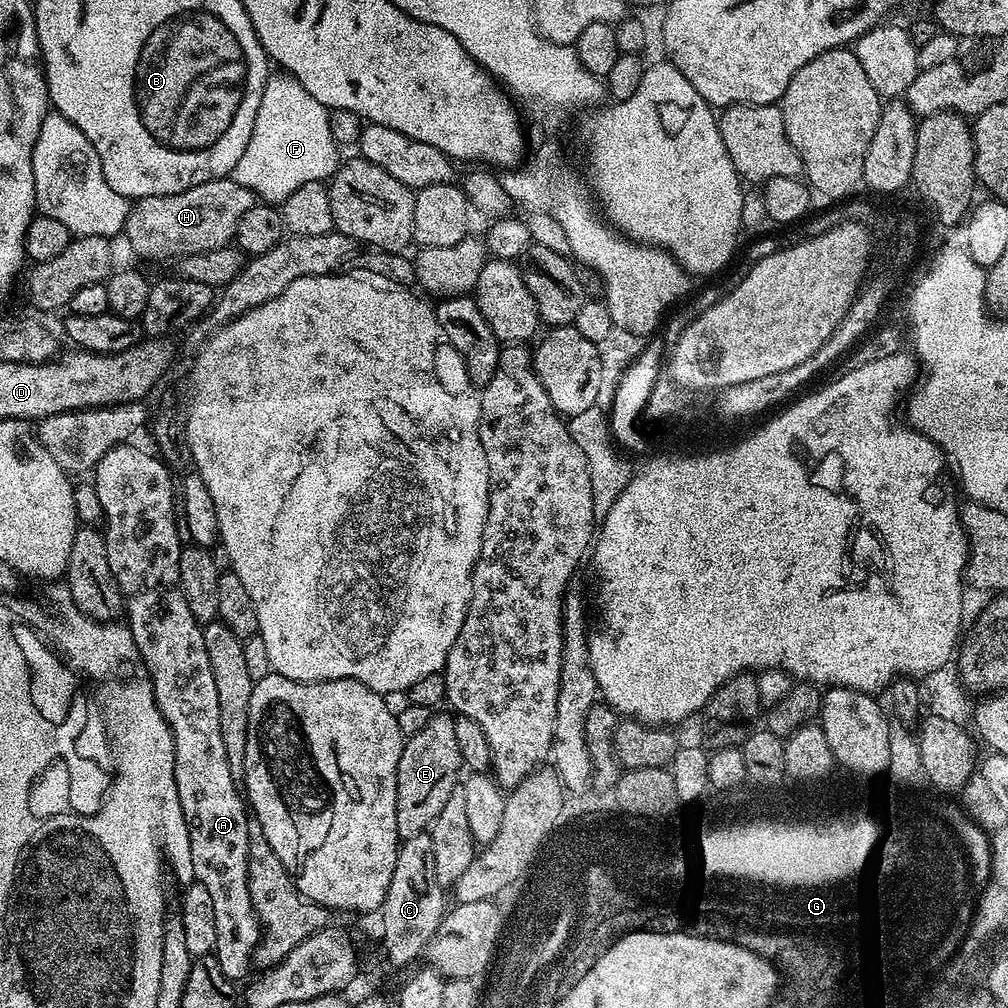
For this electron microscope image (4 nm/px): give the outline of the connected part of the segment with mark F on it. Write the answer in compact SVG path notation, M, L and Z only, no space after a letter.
M287 74L269 75L266 86L262 90L262 102L258 102L258 114L254 114L254 130L250 134L250 142L246 142L246 150L242 150L242 158L238 158L238 166L230 174L242 186L252 191L253 197L263 203L279 206L284 203L298 186L306 186L306 182L324 182L335 176L342 157L339 156L336 139L330 134L329 109L324 107L306 86L302 86L294 77Z

